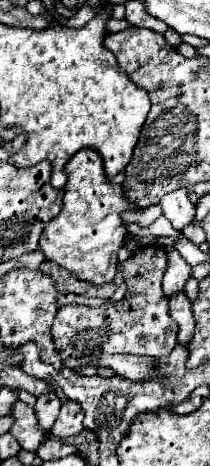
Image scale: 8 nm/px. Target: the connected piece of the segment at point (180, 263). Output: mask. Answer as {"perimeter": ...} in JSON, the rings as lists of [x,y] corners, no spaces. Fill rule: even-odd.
{"perimeter":[[[166,248],[166,254],[168,254],[168,270],[164,274],[164,292],[170,296],[172,292],[178,292],[184,288],[192,272],[192,266],[174,248]]]}

